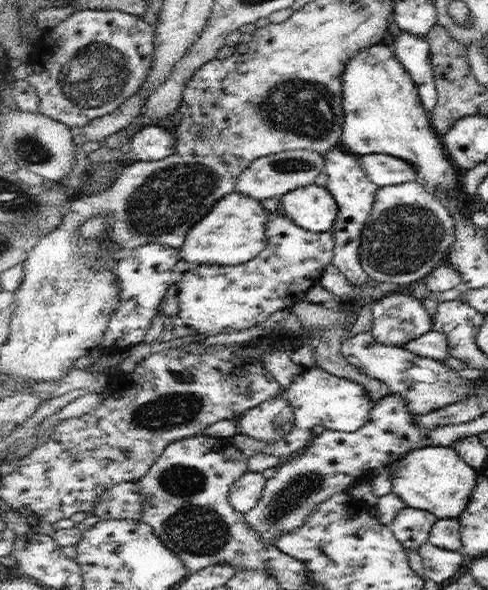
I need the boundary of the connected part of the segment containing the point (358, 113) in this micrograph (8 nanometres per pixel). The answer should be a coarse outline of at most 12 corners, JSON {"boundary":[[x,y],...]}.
{"boundary":[[390,41],[350,61],[341,144],[461,195]]}

